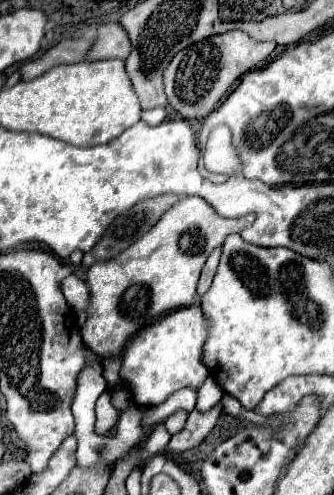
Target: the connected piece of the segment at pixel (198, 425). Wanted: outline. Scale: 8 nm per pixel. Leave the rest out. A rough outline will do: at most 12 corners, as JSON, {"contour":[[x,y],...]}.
{"contour":[[222,405],[194,409],[186,427],[172,435],[166,451],[198,447],[218,423]]}

